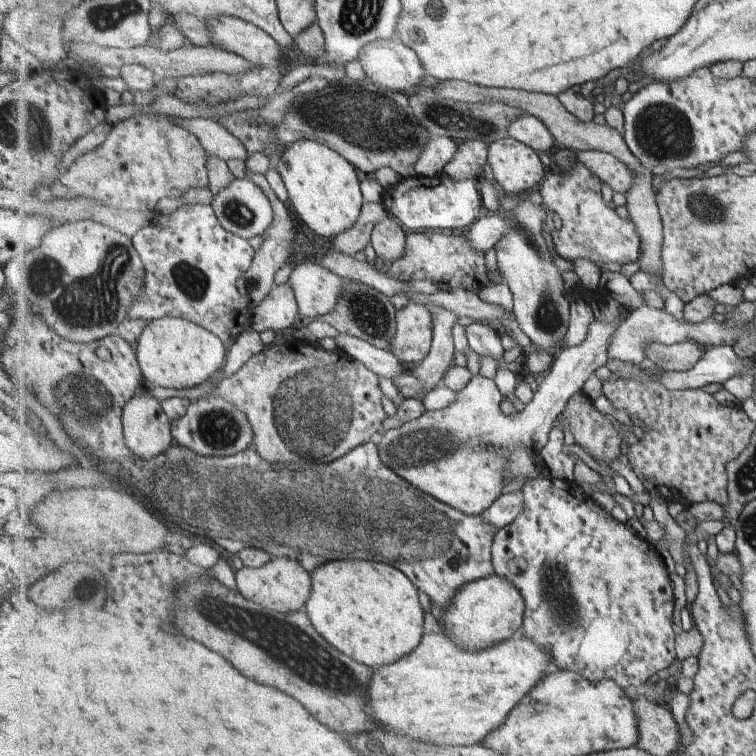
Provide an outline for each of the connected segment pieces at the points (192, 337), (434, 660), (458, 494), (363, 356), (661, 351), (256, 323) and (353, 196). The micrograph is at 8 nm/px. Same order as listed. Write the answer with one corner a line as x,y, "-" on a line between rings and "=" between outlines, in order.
181,317
149,321
137,343
136,352
146,384
167,390
187,390
207,382
223,370
229,349
228,344
213,334
213,331
=
444,632
424,635
421,644
411,652
385,666
373,669
373,680
367,690
367,714
379,722
385,731
410,736
429,744
447,746
471,746
483,743
493,730
497,730
517,704
532,692
533,688
556,670
549,660
549,651
535,644
522,632
509,640
491,646
489,650
469,652
453,642
=
624,306
624,309
625,314
621,322
594,321
583,344
575,348
562,348
556,353
550,371
541,375
533,400
526,405
524,411
513,416
503,414
503,410
499,410
499,401
504,395
499,390
495,379
474,376
465,390
458,391
459,396
451,406
441,410
425,410
418,419
389,428
382,436
377,437
377,448
383,464
387,464
409,484
425,490
433,498
460,510
463,514
481,515
481,512
485,512
503,494
503,488
507,483
505,468
507,468
507,462
511,462
511,456
517,454
517,450
541,452
549,442
549,434
555,421
565,412
569,399
582,392
585,382
597,368
607,365
611,338
634,311
631,306
=
342,334
335,341
349,356
363,362
365,366
369,367
369,370
378,376
392,381
404,374
404,364
392,351
377,348
366,340
353,335
=
683,340
671,345
657,342
645,348
645,356
653,366
665,371
687,371
703,358
705,351
693,340
=
286,282
274,286
272,292
259,306
254,307
253,329
263,331
289,328
292,319
299,316
300,310
293,288
=
311,139
291,142
280,156
277,170
287,185
290,203
313,232
334,239
357,224
365,203
362,182
359,182
353,163
336,150

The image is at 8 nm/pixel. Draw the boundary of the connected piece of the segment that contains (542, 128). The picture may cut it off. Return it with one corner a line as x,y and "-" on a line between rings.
524,114
519,120
511,122
508,134
509,137
525,142
527,146
533,147
533,150
537,152
549,152
557,144
551,130
547,128
547,124
529,114

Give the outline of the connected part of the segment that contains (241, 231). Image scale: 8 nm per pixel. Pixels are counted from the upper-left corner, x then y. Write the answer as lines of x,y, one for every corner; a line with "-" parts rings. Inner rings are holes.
246,176
233,178
225,188
220,189
213,197
211,206
229,232
246,239
265,234
273,222
273,202

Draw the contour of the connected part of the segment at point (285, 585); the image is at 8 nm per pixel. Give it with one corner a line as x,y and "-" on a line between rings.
289,556
272,558
259,568
242,567
235,574
237,590
251,601
280,613
294,613
305,609
313,588
313,576
299,560

